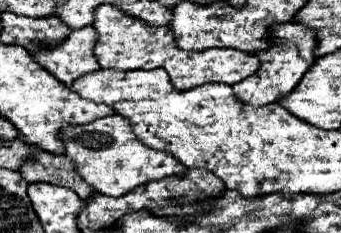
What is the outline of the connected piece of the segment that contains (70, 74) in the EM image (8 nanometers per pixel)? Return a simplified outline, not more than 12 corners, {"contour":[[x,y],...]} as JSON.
{"contour":[[93,26],[31,56],[67,88],[99,70]]}

